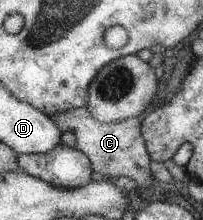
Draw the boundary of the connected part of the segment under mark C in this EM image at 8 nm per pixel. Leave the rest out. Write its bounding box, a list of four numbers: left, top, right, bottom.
[49,108,154,188]

